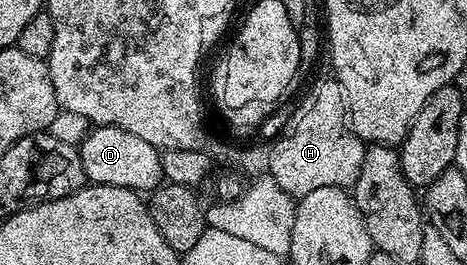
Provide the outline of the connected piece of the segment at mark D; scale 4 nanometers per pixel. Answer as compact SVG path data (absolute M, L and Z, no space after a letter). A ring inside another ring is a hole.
M94 126L86 135L85 140L79 145L83 169L86 180L90 184L102 187L126 187L129 191L138 193L152 193L161 186L163 176L161 174L161 152L156 147L147 145L140 137L135 137L135 133L127 133L118 127Z

